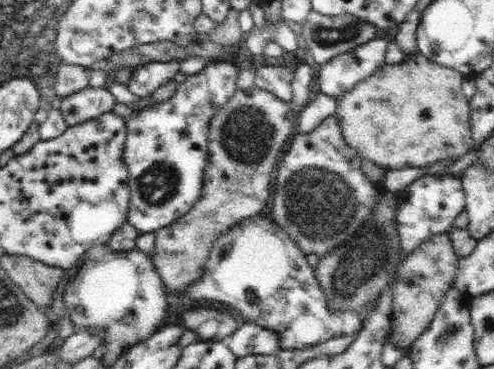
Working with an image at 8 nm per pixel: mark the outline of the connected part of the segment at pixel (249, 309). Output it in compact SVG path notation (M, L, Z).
M255 215L247 217L231 227L214 242L200 279L191 283L180 297L166 291L166 297L173 301L219 301L236 309L245 322L271 329L279 337L281 349L299 350L321 344L333 337L357 335L362 328L362 320L352 311L331 310L327 298L320 289L315 271L309 265L306 254L292 241L287 233L269 217Z

